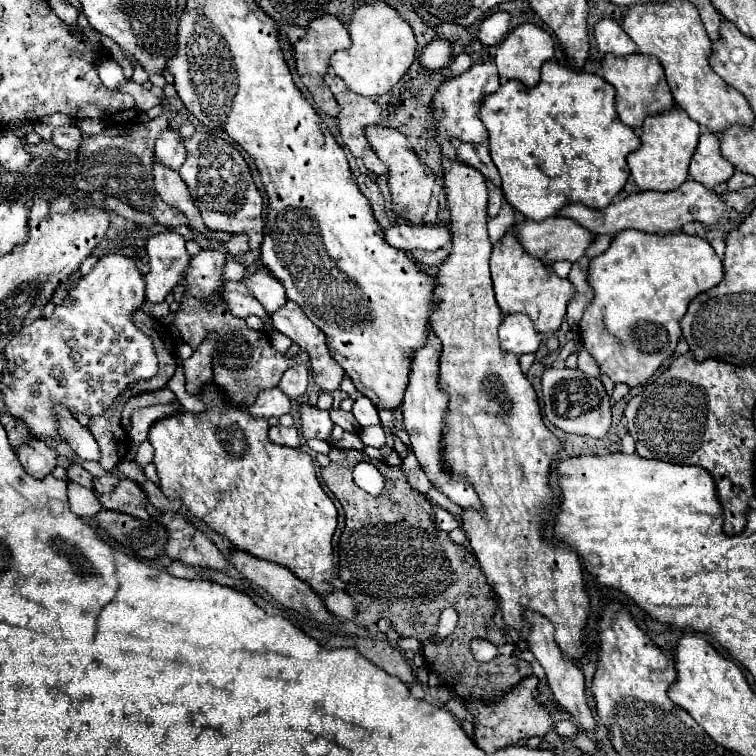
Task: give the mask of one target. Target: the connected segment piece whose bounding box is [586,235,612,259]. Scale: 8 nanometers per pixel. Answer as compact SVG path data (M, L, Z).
M600 235L600 237L594 237L594 241L592 241L592 245L588 247L588 251L586 251L586 257L596 257L596 255L600 255L608 245L610 245L610 241L612 241L612 235Z

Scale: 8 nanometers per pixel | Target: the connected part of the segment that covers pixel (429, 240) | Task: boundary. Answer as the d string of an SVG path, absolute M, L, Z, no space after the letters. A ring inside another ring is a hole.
M400 223L386 229L384 235L392 247L402 251L412 251L412 249L436 251L436 249L442 249L452 239L450 225L446 223L436 223L436 225Z

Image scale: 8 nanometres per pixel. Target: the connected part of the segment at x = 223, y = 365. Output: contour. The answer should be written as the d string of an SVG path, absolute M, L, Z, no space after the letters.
M200 251L190 261L184 281L196 281L196 289L192 289L192 295L184 295L174 323L180 329L184 343L188 343L192 349L196 349L208 337L208 333L216 333L218 341L212 355L214 385L232 405L252 405L260 391L278 385L288 367L304 365L306 369L310 369L310 359L304 351L300 351L296 359L288 359L284 353L278 353L270 345L270 339L264 331L252 331L244 319L234 317L228 307L224 307L224 299L220 299L220 287L224 285L224 263L226 255L218 251Z

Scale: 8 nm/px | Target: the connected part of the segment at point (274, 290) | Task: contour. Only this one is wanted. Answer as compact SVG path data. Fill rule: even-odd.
M266 267L250 273L242 283L246 283L250 287L250 291L256 295L256 299L260 299L260 303L264 305L264 309L268 313L278 311L288 301L282 283L278 279L274 279Z

